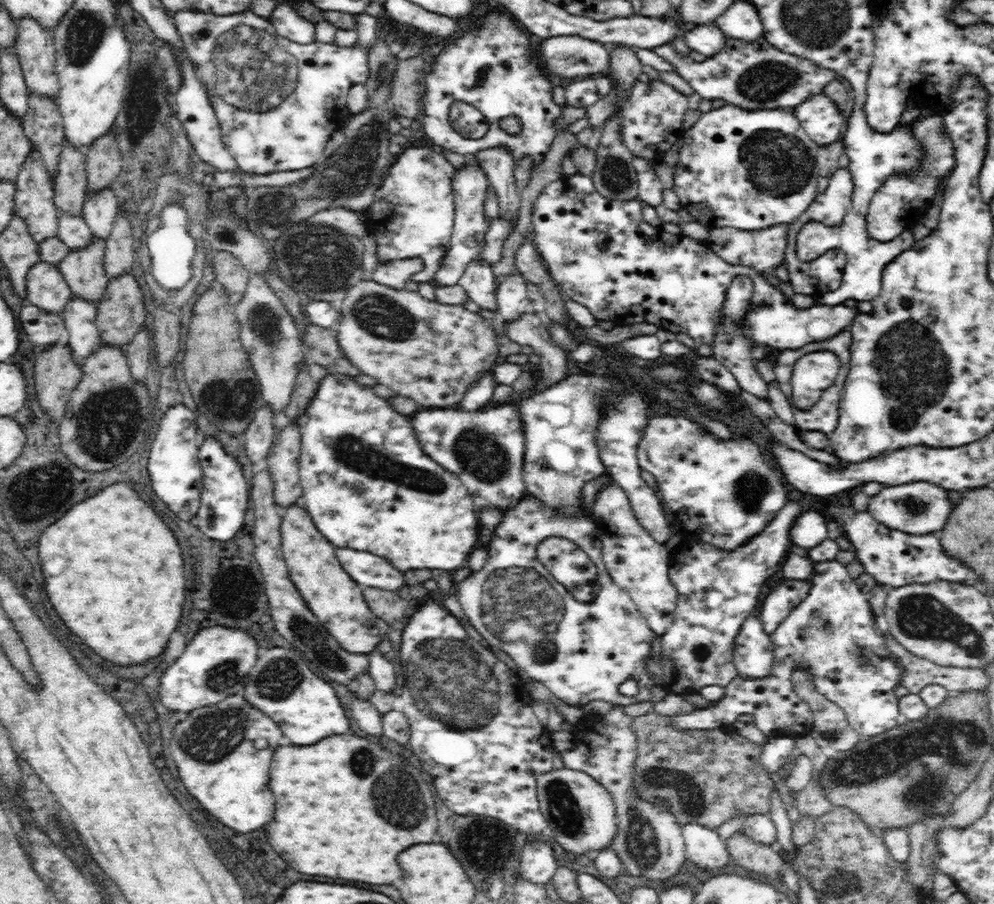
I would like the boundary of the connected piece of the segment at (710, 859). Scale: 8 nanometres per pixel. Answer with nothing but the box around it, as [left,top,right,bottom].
[682,824,732,870]

